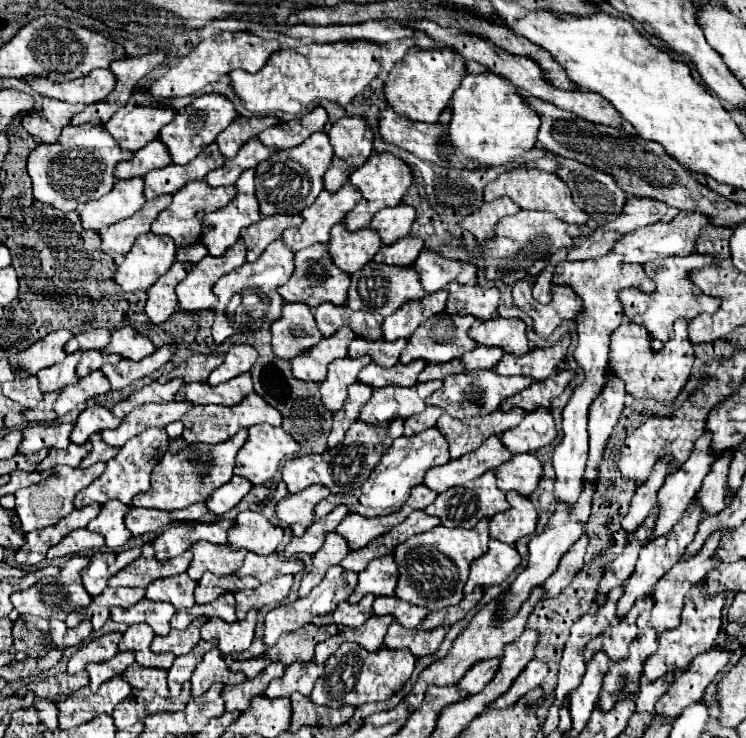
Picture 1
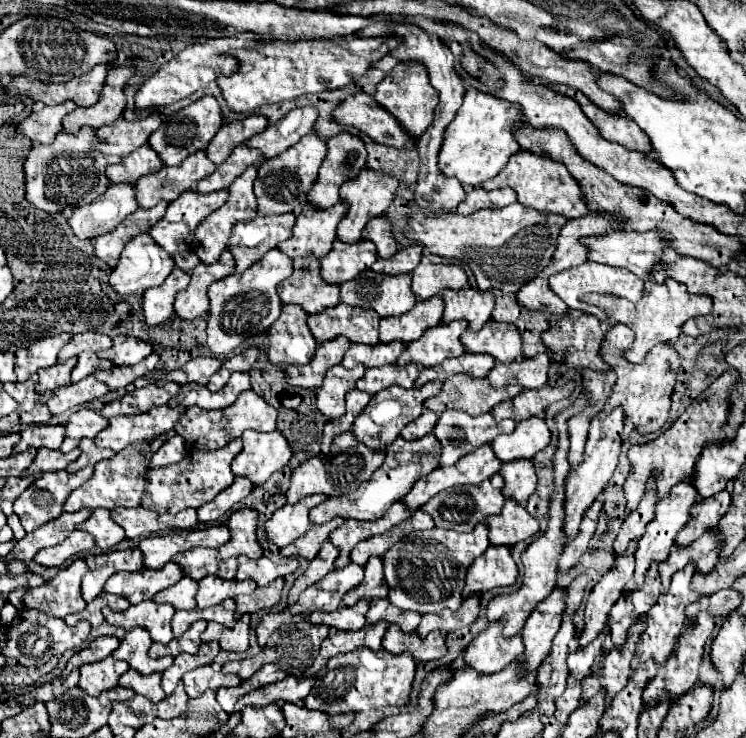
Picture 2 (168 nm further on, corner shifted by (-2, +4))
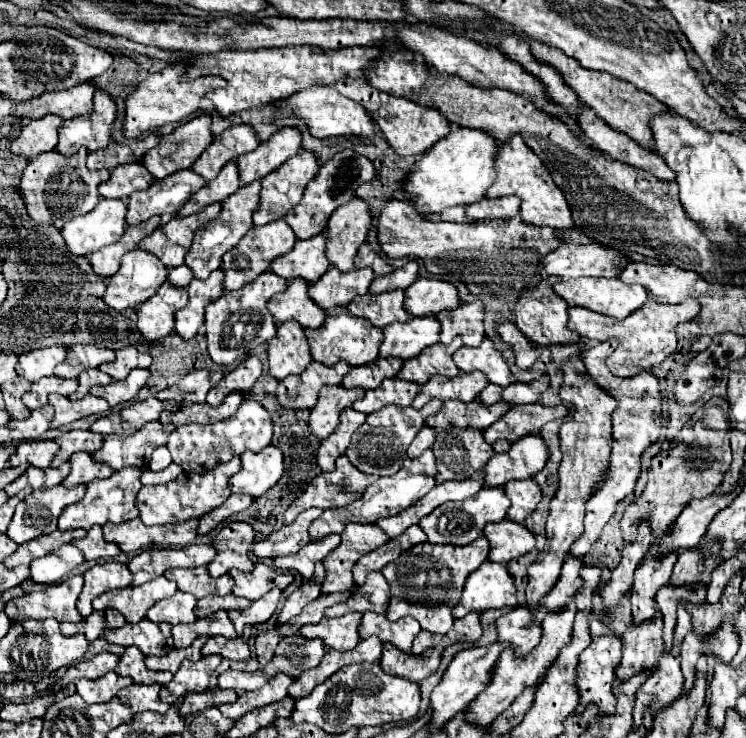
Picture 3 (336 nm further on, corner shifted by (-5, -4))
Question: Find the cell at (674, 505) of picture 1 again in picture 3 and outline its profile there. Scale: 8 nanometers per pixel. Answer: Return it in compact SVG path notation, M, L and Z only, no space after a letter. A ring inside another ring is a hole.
M676 553L668 555L662 563L654 563L654 557L646 557L646 563L638 569L638 575L634 579L634 587L630 593L630 603L632 603L632 623L644 623L654 619L660 609L656 605L656 593L660 587L664 587L670 581L674 563L676 563Z

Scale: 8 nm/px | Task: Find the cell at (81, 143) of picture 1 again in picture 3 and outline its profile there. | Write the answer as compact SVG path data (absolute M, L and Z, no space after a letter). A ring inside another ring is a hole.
M80 149L78 155L64 157L56 151L38 155L38 159L28 161L22 179L20 179L20 197L26 203L26 211L34 221L48 223L54 227L62 227L66 221L70 221L76 215L84 215L96 207L100 201L98 185L108 181L108 171L90 171L86 167L88 151Z

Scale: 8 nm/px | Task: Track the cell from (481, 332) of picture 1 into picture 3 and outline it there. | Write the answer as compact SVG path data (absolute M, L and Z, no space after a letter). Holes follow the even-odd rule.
M486 337L478 347L460 347L452 355L456 367L464 373L482 371L490 383L506 387L512 381L512 373L502 355L494 349L494 343Z

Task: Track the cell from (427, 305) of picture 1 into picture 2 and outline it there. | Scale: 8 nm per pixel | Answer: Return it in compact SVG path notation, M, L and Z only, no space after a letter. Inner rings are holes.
M439 295L431 299L419 299L415 307L397 317L383 317L379 325L379 339L389 343L391 339L403 339L403 343L415 341L423 335L427 327L441 323L443 299Z

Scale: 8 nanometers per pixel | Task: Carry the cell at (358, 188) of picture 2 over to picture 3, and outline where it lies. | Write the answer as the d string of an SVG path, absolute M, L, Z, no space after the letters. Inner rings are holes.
M350 199L350 203L338 207L328 223L326 257L330 265L340 271L354 269L354 255L366 241L370 229L370 211L364 199Z

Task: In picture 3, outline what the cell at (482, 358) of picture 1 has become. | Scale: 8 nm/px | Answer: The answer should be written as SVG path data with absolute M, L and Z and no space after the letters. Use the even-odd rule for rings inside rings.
M474 371L472 375L456 375L452 379L430 379L430 383L426 383L426 387L420 389L420 393L416 395L412 407L420 409L422 405L426 405L430 399L458 399L458 401L474 401L480 391L486 387L486 375Z

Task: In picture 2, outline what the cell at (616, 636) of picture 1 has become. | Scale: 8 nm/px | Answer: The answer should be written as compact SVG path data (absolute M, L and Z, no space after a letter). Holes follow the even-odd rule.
M637 619L629 629L629 635L627 635L623 647L605 649L601 653L601 657L591 667L591 675L587 675L581 683L583 685L583 697L581 697L583 701L593 697L599 687L607 689L607 697L615 695L617 691L621 691L625 687L625 683L631 675L631 659L635 653L637 639L643 631L643 625L645 625L645 619Z

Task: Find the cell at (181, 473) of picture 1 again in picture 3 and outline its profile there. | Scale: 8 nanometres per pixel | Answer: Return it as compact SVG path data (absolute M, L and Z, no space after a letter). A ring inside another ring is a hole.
M230 459L230 463L222 463L216 469L206 471L206 473L182 473L178 479L174 479L170 483L142 487L136 497L142 523L166 525L166 523L182 523L190 517L200 519L202 515L216 509L230 497L232 491L228 489L228 479L238 471L240 471L240 459Z

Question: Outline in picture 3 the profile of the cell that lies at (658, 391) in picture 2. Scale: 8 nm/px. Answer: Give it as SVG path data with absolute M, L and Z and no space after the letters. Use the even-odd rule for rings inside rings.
M614 339L598 343L596 347L588 349L582 353L582 361L586 367L586 375L594 379L594 383L604 389L608 395L612 395L618 401L616 411L612 413L612 455L610 455L610 469L608 469L608 479L602 483L602 487L588 499L586 505L586 519L584 519L584 533L580 539L572 545L570 551L574 555L586 555L592 547L592 543L600 537L602 527L608 523L608 519L614 515L616 505L624 501L636 487L636 479L640 475L640 455L642 451L652 445L662 429L662 419L660 419L660 391L658 391L658 381L654 375L648 371L642 371L636 377L630 379L618 379L606 371L606 357L616 349L618 343Z

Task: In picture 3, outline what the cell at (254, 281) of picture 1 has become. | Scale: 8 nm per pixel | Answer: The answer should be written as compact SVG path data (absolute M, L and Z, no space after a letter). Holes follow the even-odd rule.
M272 271L260 275L254 283L246 285L244 289L230 291L230 295L222 295L218 301L206 307L206 341L208 341L208 355L216 365L232 365L240 361L246 353L250 353L260 343L270 341L276 335L274 317L266 311L266 301L282 293L288 287L286 279L278 279Z

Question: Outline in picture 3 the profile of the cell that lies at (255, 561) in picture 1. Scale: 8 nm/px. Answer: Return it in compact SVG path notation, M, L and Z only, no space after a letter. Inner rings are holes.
M254 563L254 569L250 573L230 571L228 575L234 579L232 593L238 595L238 597L244 597L244 599L250 599L250 601L264 597L274 587L284 589L292 583L292 575L278 573L264 563Z

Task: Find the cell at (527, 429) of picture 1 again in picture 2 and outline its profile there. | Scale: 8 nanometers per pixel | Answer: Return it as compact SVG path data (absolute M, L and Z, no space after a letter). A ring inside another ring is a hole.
M531 417L517 423L511 435L497 435L491 441L495 455L505 463L511 459L531 459L537 451L545 449L551 441L551 431L541 417Z

